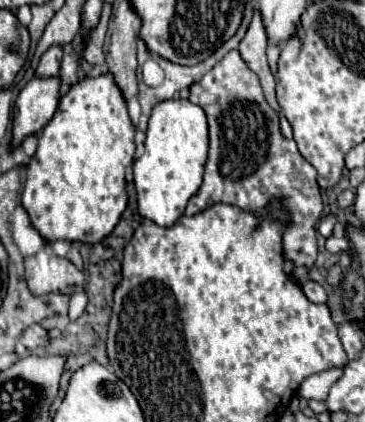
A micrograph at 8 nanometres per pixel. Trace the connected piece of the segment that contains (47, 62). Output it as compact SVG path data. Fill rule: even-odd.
M53 45L51 49L47 49L47 53L43 53L39 67L37 67L37 75L39 77L53 77L59 73L59 65L63 59L63 45Z

